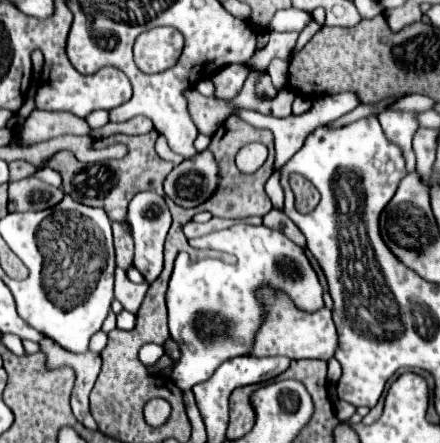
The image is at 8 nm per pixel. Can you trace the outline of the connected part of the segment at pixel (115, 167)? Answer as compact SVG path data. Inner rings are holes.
M150 130L148 134L140 134L140 136L114 134L110 138L102 138L102 140L94 142L94 148L112 146L118 142L124 144L128 148L128 152L122 160L102 160L98 164L82 164L72 152L56 152L54 156L50 156L44 162L44 166L56 170L62 176L64 194L68 194L72 200L78 200L86 206L102 206L106 210L106 214L110 216L110 220L116 220L116 222L112 222L114 246L116 246L116 266L120 266L122 270L128 270L132 266L132 256L134 256L134 240L132 240L130 228L120 224L126 220L128 202L132 200L134 194L138 194L142 190L150 190L150 192L164 196L162 182L164 182L166 174L170 172L170 162L162 160L156 154L156 150L154 150L156 138L158 138L158 132Z

